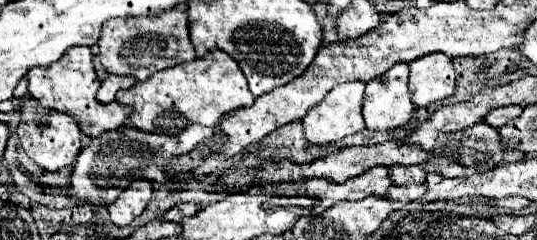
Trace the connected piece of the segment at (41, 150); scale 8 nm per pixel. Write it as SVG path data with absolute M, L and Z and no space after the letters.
M23 97L21 101L21 125L17 127L17 135L21 147L41 169L45 171L59 171L63 167L71 167L81 151L81 129L73 117L67 113L57 113L37 105L31 97Z

